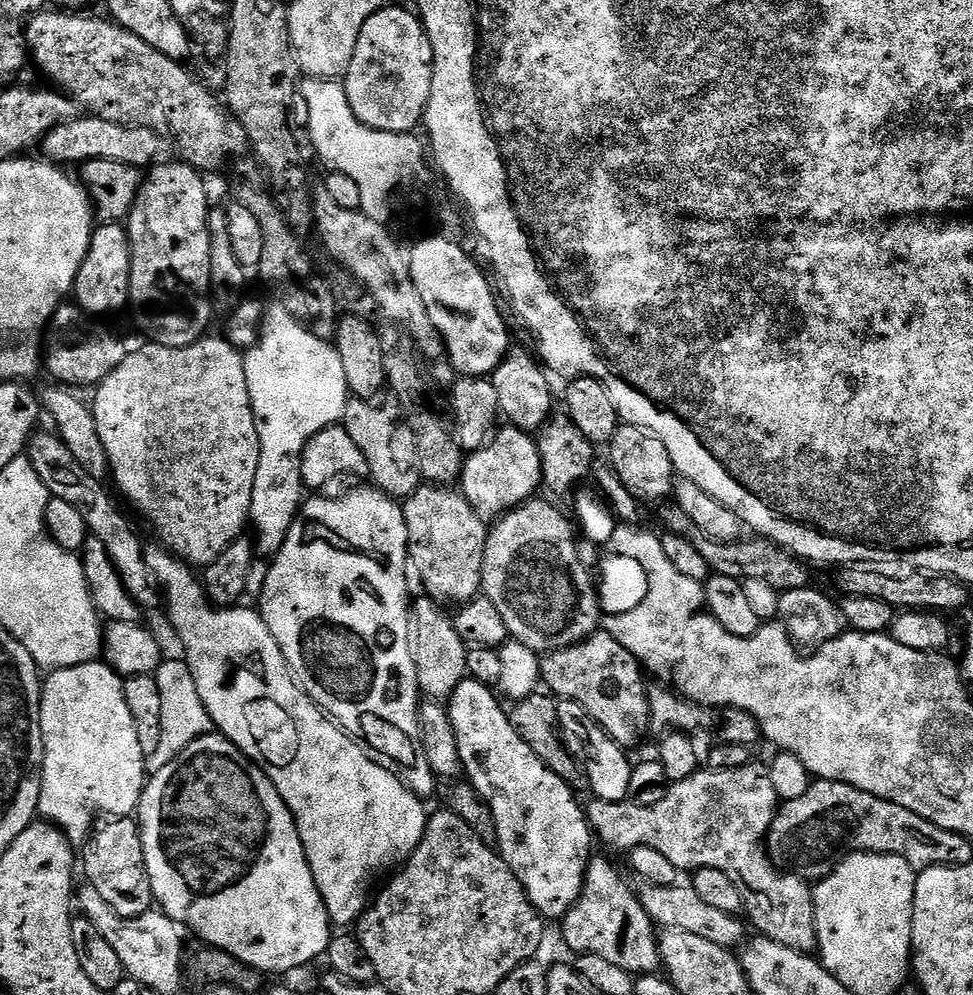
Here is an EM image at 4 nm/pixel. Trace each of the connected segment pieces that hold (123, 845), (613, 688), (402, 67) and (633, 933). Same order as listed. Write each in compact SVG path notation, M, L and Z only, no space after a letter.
M112 818L107 822L109 824L102 825L103 823L101 823L99 827L93 831L88 843L83 845L82 872L84 868L84 876L88 879L85 880L87 887L98 890L98 894L102 894L102 899L104 899L119 916L122 918L138 918L142 914L153 911L154 908L152 887L150 886L150 878L146 870L146 858L142 850L140 825L132 818Z
M597 630L581 644L547 653L540 661L540 675L543 685L546 688L548 686L550 688L548 690L555 697L579 702L587 713L606 730L608 736L618 742L620 747L631 748L630 746L642 741L645 734L649 733L651 720L644 671L634 658L634 654L630 654L630 650L626 650L626 646L622 646L622 642L618 642L610 633Z
M385 6L366 18L342 83L358 122L383 132L415 133L432 93L432 47L419 15Z
M596 854L589 859L582 894L562 921L564 940L572 954L598 954L627 972L656 974L662 968L658 928L625 876L604 856Z

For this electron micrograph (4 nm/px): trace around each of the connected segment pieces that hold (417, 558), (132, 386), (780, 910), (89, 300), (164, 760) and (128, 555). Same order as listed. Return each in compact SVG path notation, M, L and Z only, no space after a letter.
M425 483L403 501L408 530L408 559L420 571L420 580L431 599L441 605L459 606L482 592L482 562L486 554L489 525L466 502L455 487Z
M205 335L195 344L185 348L167 348L155 342L144 342L137 352L136 349L129 351L122 366L118 366L118 370L110 373L101 384L95 385L96 397L90 400L94 422L98 426L98 438L102 438L102 446L108 455L108 470L111 479L116 479L116 484L120 487L119 495L128 496L129 502L156 527L156 532L160 535L159 543L163 547L167 548L173 556L179 556L185 564L200 570L207 568L210 562L214 562L214 558L218 558L218 554L222 554L222 550L226 550L230 542L245 535L252 514L254 474L258 474L260 461L260 439L256 429L256 419L252 413L250 386L246 386L246 370L241 349L235 348L226 338L220 337L219 340L212 335Z
M753 762L738 770L714 772L701 770L690 778L669 783L666 798L655 806L638 806L631 800L606 802L595 798L586 804L588 827L595 839L608 848L617 848L621 854L627 854L638 846L650 846L650 850L659 850L681 873L691 874L700 868L722 870L742 894L744 912L747 919L757 928L759 935L773 940L795 952L812 954L817 951L816 927L814 926L813 885L801 876L792 876L782 872L768 857L766 837L776 817L778 801L774 794L774 785L770 783L770 774L762 763Z
M100 224L90 238L86 258L76 275L75 303L93 318L112 316L129 307L132 243L124 224Z
M183 658L177 660L165 659L154 673L158 682L158 691L162 693L162 739L158 742L158 750L146 757L146 768L149 773L162 770L186 746L190 746L198 738L209 735L214 725L202 698L198 694L198 686L194 682L194 674L190 670L188 661Z
M43 430L37 431L26 449L26 455L30 463L38 470L38 476L42 478L42 482L48 487L52 496L57 496L70 502L73 506L78 506L82 518L86 518L86 526L90 535L98 538L102 542L102 546L106 546L106 550L110 550L110 558L114 562L126 590L130 590L134 602L138 602L141 609L144 610L161 607L162 593L156 579L152 577L150 566L146 566L144 561L146 544L140 541L139 534L132 529L132 524L124 517L123 510L116 505L117 497L115 495L112 497L104 489L105 481L94 478L94 474L87 472L82 466L82 462L78 462L78 458L74 458L74 454L66 446L66 442L60 439L59 435L53 433L51 436L50 433L43 432Z

